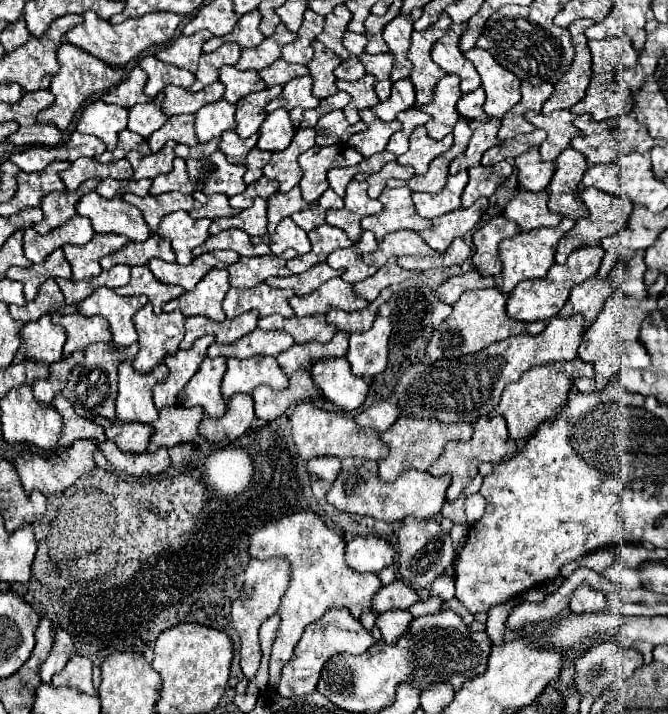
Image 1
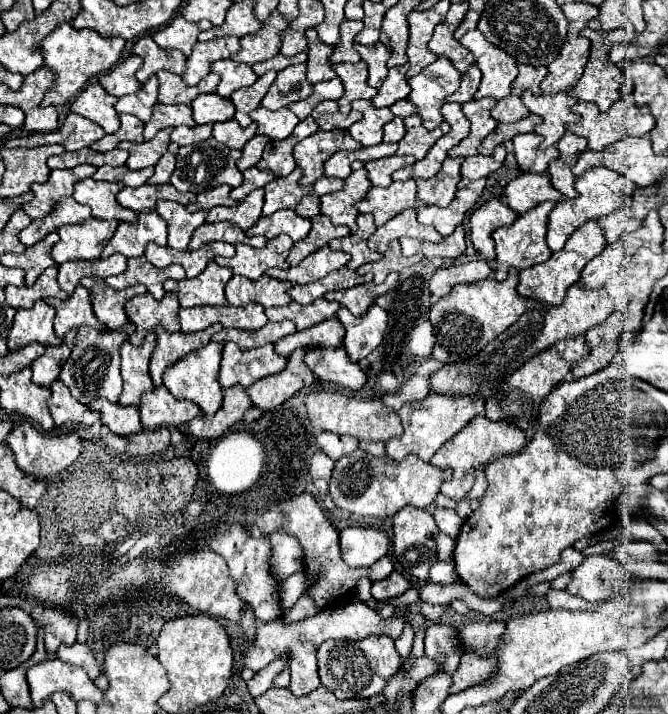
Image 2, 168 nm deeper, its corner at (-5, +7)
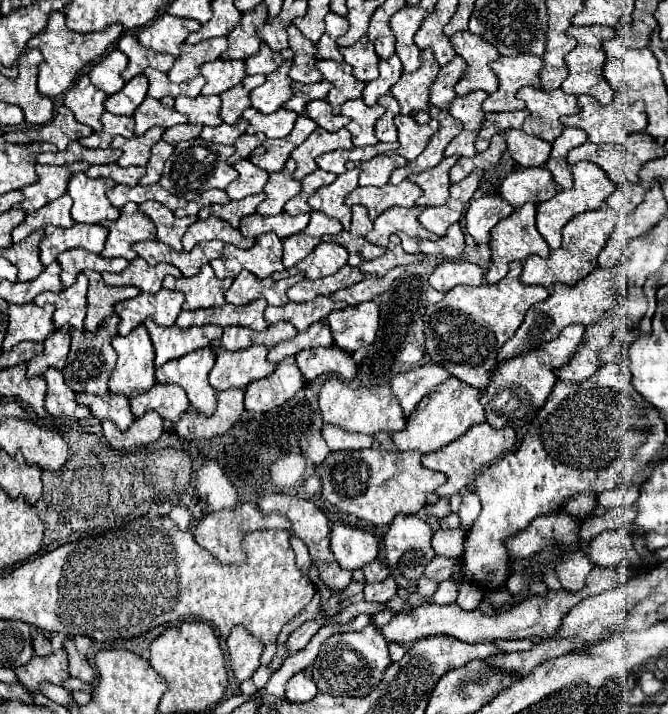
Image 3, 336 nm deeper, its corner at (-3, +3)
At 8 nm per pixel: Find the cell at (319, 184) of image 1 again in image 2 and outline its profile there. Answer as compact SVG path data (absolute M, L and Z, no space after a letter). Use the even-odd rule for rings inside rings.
M317 130L315 134L307 136L293 148L295 162L303 170L299 182L303 186L311 186L317 178L323 176L323 164L331 154L339 150L357 150L357 148L361 148L361 144L355 142L347 130L331 132Z

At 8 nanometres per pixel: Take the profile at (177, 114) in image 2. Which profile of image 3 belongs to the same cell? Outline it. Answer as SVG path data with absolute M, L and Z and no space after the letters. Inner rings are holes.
M145 98L145 102L135 110L135 134L145 134L149 128L153 126L163 126L163 128L171 128L177 124L185 124L187 118L185 114L177 112L175 108L167 108L163 106L159 100L155 98Z

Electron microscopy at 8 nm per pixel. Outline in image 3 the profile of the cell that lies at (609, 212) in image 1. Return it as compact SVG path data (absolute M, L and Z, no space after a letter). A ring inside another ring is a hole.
M577 162L573 168L573 180L575 180L575 186L571 190L561 190L557 192L551 200L547 202L541 202L537 206L537 230L541 232L541 236L545 238L545 242L549 244L551 250L559 248L561 246L561 230L563 226L575 218L577 214L583 214L583 212L589 212L589 210L597 210L603 206L603 202L613 194L615 190L615 184L609 180L609 176L595 164L591 162Z

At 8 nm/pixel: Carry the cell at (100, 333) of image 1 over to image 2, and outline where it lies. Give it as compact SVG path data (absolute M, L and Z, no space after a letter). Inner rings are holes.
M81 284L73 290L73 294L67 300L57 300L57 298L47 298L47 304L51 304L57 314L55 314L55 334L63 338L71 328L79 326L91 326L95 330L107 330L101 326L101 322L95 318L89 302L89 290L83 288Z

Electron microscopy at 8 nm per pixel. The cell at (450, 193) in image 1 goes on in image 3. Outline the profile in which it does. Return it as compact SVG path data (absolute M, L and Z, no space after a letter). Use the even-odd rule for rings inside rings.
M457 156L443 158L433 170L425 170L421 174L411 174L409 180L415 182L421 190L423 196L417 198L417 204L421 206L443 206L449 198L449 170L457 162Z

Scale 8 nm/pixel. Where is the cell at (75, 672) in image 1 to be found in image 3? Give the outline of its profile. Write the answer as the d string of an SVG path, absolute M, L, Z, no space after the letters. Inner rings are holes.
M67 638L65 644L63 644L63 648L65 648L67 656L69 656L69 674L71 674L73 678L79 678L79 680L83 680L83 682L93 684L93 682L95 682L95 670L93 670L93 666L89 664L89 660L87 660L83 654L77 652L75 642L73 642L71 638Z

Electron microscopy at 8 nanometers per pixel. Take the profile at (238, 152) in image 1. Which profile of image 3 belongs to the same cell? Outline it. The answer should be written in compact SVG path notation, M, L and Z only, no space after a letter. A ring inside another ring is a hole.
M241 120L237 126L229 126L229 124L219 124L215 128L211 126L203 126L201 138L203 140L211 140L211 142L219 142L219 144L233 144L241 134L245 134L247 130L247 122Z

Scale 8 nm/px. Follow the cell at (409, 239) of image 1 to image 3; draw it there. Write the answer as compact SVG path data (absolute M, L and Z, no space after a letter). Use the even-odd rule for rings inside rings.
M413 206L413 208L391 208L391 210L385 210L377 220L375 220L375 228L373 232L369 232L365 238L371 240L371 244L377 244L377 246L387 246L389 242L389 236L391 234L399 234L399 232L405 232L409 234L411 238L427 238L427 240L437 240L439 236L435 236L433 232L425 230L419 222L417 222L417 216L419 212L423 210L423 206Z

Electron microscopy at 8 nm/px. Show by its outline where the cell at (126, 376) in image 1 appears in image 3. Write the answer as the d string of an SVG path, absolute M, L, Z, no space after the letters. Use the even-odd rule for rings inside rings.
M141 324L129 336L115 336L111 346L119 358L109 380L109 390L127 398L151 390L155 384L155 368L147 328Z

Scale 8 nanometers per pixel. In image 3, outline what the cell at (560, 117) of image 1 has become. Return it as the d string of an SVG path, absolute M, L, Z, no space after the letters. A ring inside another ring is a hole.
M527 86L517 92L517 98L521 98L529 110L529 118L525 120L523 132L543 138L547 142L553 142L557 136L561 136L561 116L573 116L579 112L577 96L565 94L561 88L553 92L543 92Z

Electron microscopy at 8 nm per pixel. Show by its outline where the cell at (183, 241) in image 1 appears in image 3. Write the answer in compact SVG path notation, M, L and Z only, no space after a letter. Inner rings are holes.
M149 200L149 202L143 202L141 206L141 212L145 212L153 222L155 222L155 228L157 228L157 238L165 244L169 244L173 250L183 250L183 244L181 244L181 238L183 234L187 232L187 228L197 222L197 216L185 216L185 218L177 218L167 206L155 202L155 200Z

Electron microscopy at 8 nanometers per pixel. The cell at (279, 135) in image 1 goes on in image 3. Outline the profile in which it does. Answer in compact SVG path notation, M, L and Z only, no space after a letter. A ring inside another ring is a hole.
M247 108L243 112L243 118L249 122L249 128L247 128L249 134L263 132L267 138L285 138L293 130L297 114L283 108L273 114L261 114L255 108Z

